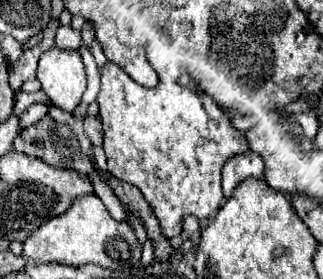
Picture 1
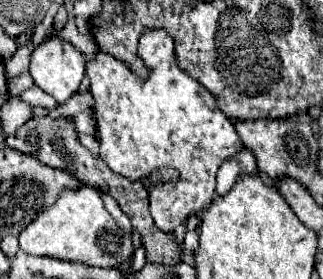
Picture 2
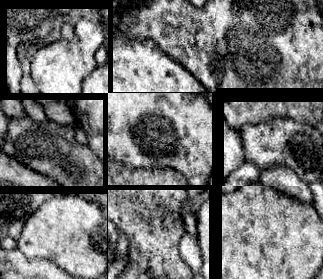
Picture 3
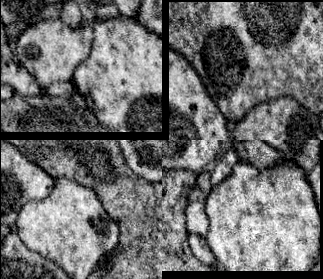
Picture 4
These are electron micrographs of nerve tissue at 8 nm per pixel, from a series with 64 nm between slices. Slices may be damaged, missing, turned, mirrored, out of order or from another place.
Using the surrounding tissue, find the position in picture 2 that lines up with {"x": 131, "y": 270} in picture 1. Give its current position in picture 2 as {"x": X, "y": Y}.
{"x": 126, "y": 266}

